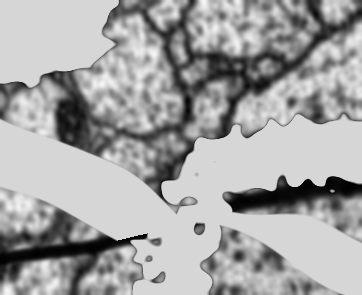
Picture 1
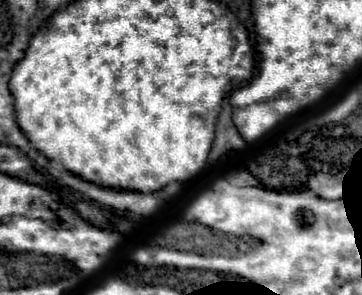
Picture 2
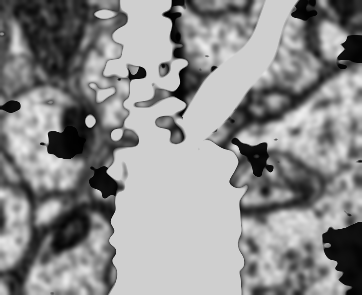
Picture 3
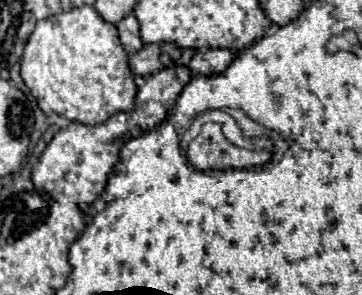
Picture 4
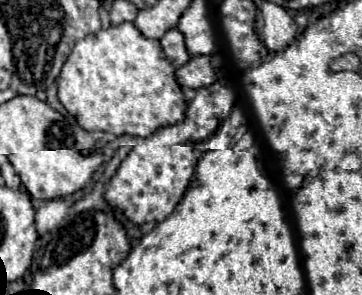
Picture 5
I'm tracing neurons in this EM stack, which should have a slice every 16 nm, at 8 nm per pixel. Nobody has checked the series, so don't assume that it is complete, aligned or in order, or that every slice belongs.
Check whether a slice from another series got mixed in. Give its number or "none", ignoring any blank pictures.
2

